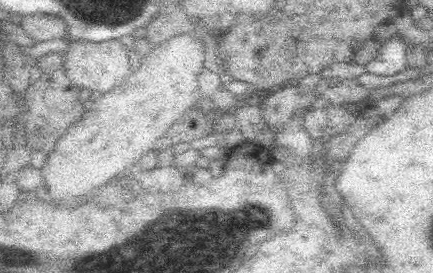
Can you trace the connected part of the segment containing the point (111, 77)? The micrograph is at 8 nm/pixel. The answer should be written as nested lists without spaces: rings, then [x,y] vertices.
[[[87,40],[71,42],[71,46],[65,54],[65,60],[67,60],[67,74],[75,84],[79,84],[83,88],[99,90],[99,92],[107,92],[107,90],[115,88],[131,74],[127,48],[119,40],[107,40],[101,44],[87,42]]]

